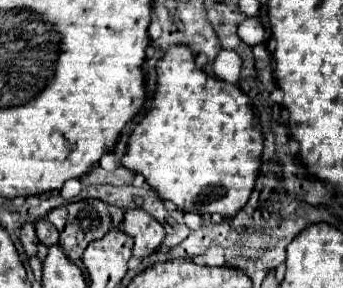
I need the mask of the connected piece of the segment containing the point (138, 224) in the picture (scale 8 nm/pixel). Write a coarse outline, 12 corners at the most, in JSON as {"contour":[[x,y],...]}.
{"contour":[[125,211],[123,231],[135,239],[133,257],[155,253],[163,227],[145,211]]}

